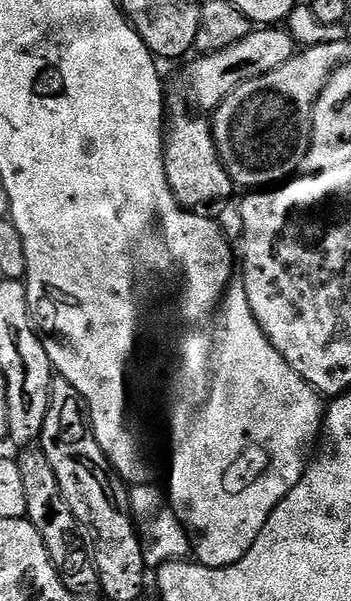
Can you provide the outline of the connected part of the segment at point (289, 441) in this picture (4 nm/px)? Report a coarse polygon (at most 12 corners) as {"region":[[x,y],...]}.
{"region":[[244,286],[175,448],[195,562],[246,557],[326,418]]}

